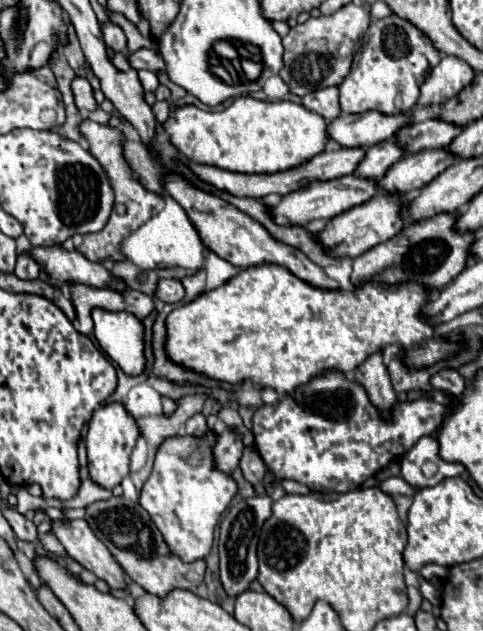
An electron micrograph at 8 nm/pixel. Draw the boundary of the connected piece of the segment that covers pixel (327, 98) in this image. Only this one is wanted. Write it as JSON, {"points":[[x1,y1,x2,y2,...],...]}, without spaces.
{"points":[[328,86,328,88,320,88,320,90,314,90,310,94,306,94,302,98,302,104,324,116,328,122,332,122,334,118,340,116,340,102,338,102,338,88,336,86]]}

